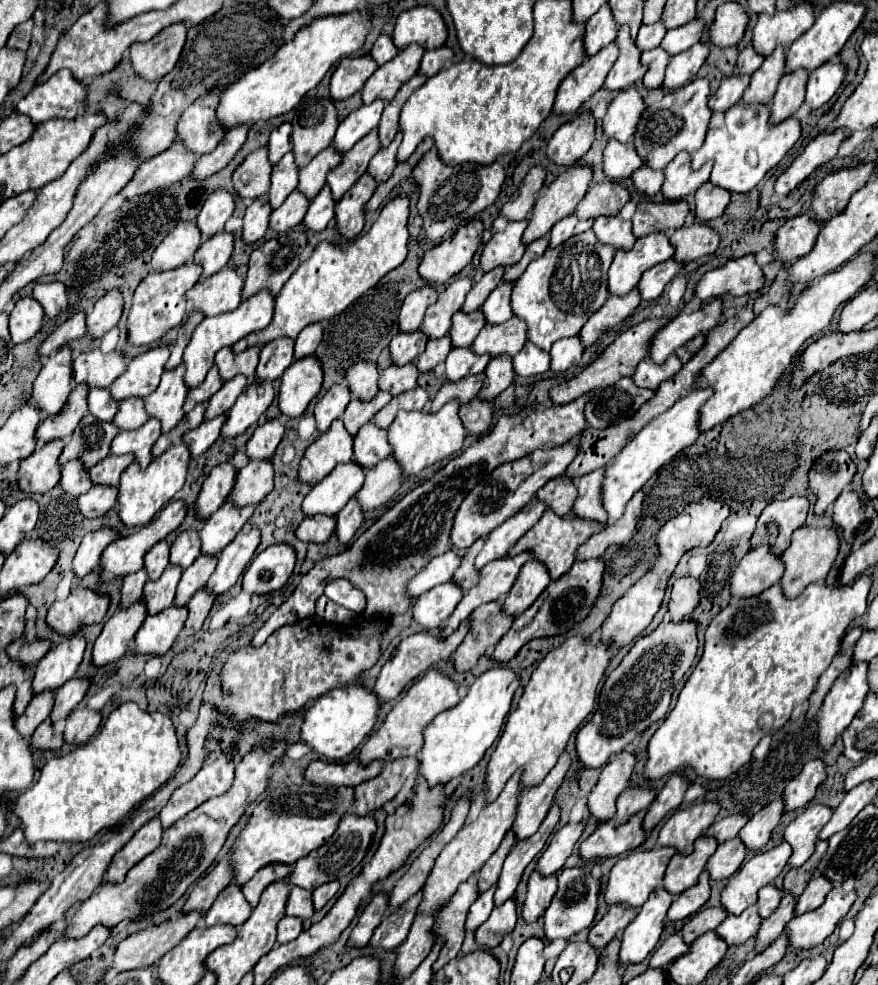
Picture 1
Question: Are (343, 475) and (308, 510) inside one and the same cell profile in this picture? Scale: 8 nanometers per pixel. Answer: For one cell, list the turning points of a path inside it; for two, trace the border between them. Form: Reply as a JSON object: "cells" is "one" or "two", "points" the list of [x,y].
{"cells":"one","points":[[324,489]]}

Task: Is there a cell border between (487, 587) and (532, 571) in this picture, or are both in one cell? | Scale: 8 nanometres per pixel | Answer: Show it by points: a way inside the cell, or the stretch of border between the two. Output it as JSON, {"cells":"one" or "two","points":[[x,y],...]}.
{"cells":"two","points":[[501,601],[511,591],[511,587],[515,584],[523,565],[532,558]]}

